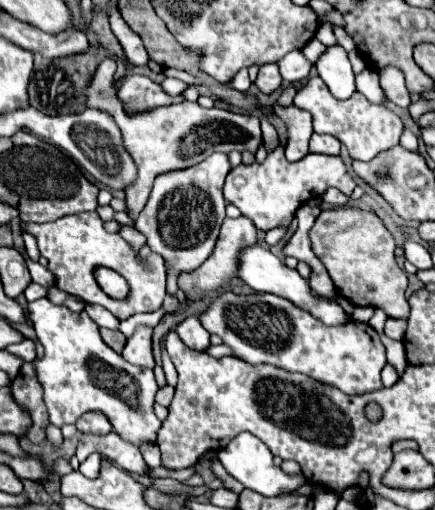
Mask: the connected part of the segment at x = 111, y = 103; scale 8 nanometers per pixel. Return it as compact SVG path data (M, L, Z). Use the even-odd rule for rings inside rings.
M106 58L94 74L94 80L88 88L86 104L92 108L106 110L114 116L116 124L122 130L124 146L132 154L138 166L136 182L124 190L126 192L126 214L130 220L136 220L136 216L144 208L150 196L154 178L158 174L198 164L204 158L208 158L212 152L224 152L224 154L232 150L256 152L260 148L262 132L260 132L258 118L232 114L220 108L202 108L198 102L180 102L180 104L160 106L144 114L126 116L114 92L114 72L116 72L116 62L112 58Z

